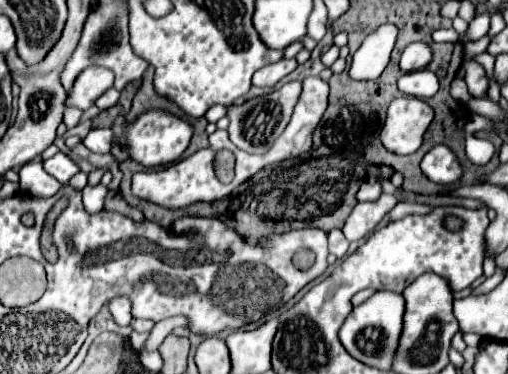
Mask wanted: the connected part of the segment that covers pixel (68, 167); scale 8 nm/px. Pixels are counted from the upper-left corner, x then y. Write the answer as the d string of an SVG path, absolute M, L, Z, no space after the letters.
M57 152L53 158L45 160L43 166L45 166L45 170L47 170L51 176L55 176L61 184L69 182L69 180L79 172L77 164L75 164L69 156L65 156L65 154L61 154L61 152Z

